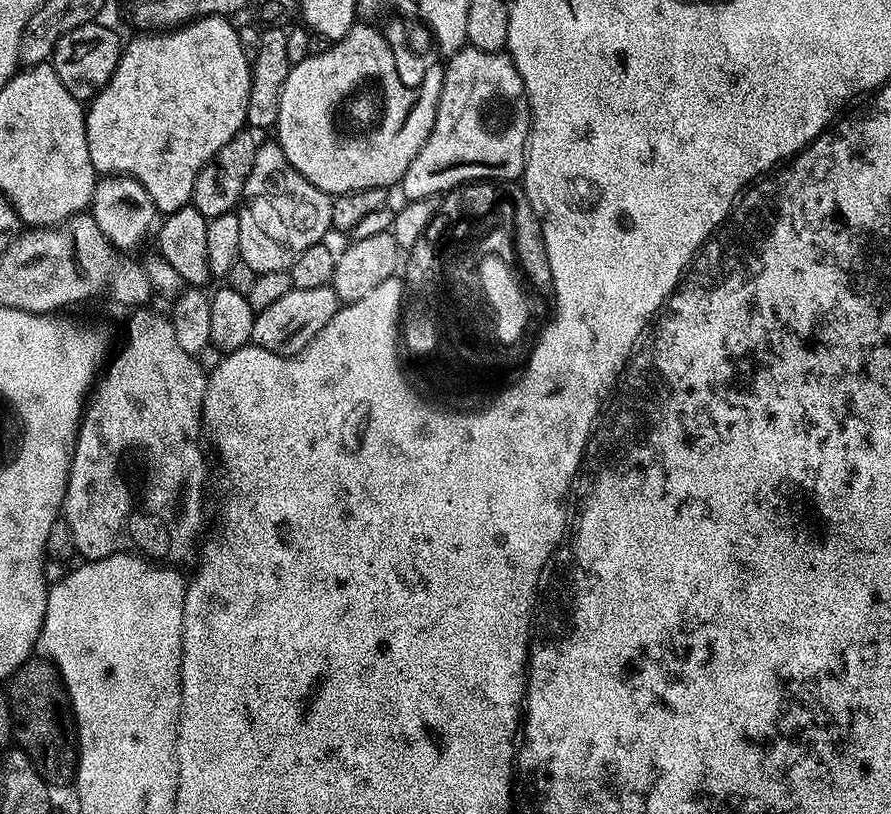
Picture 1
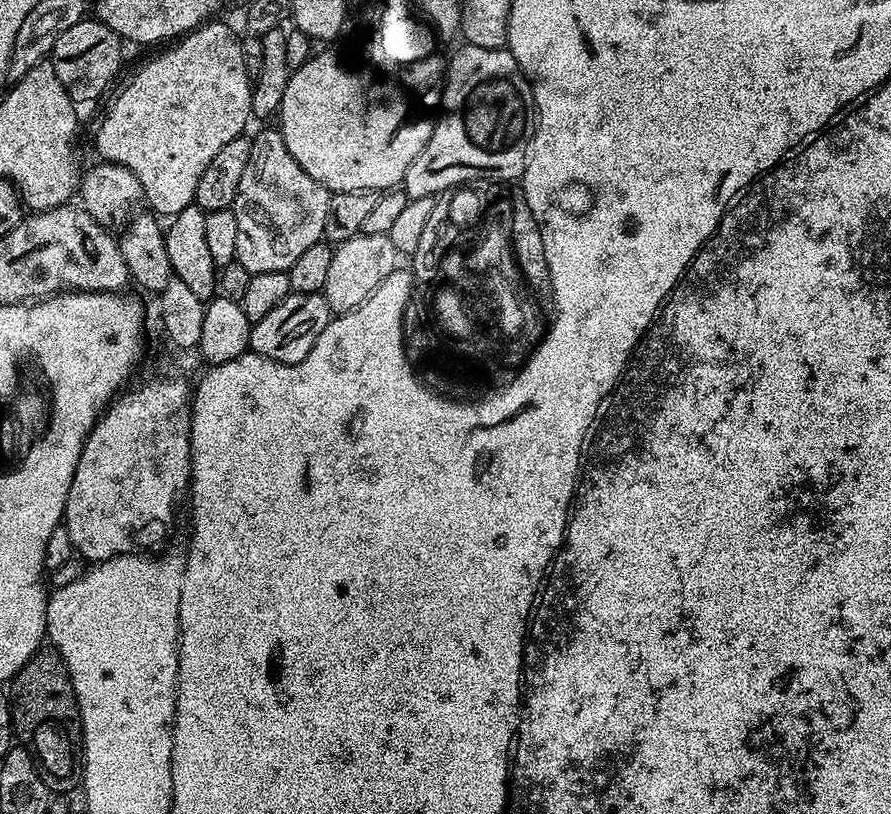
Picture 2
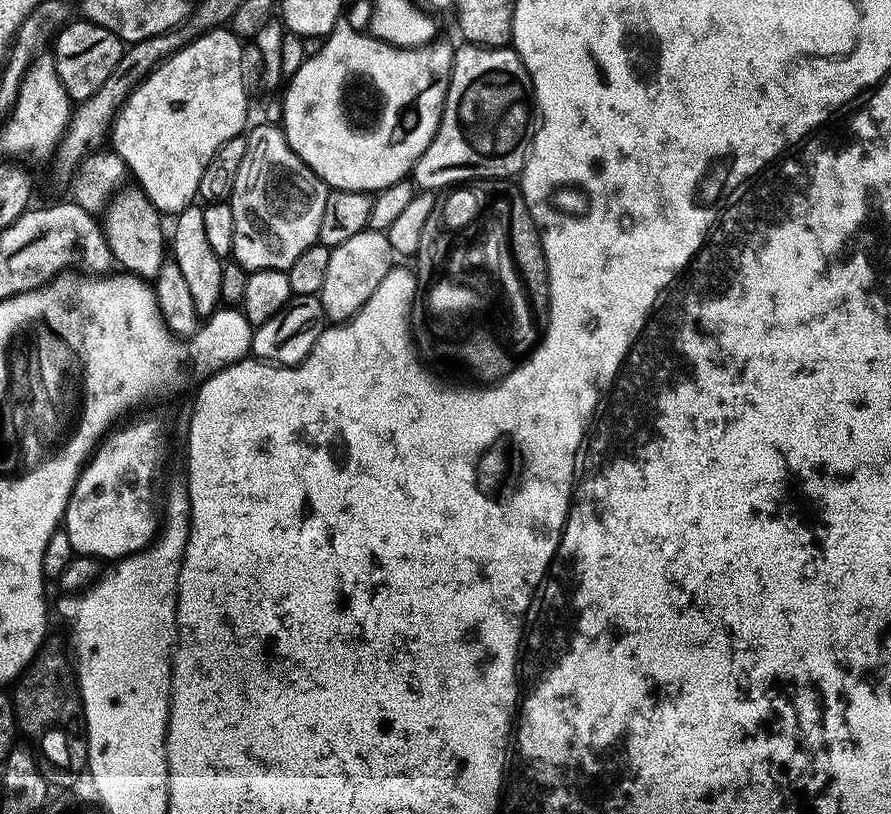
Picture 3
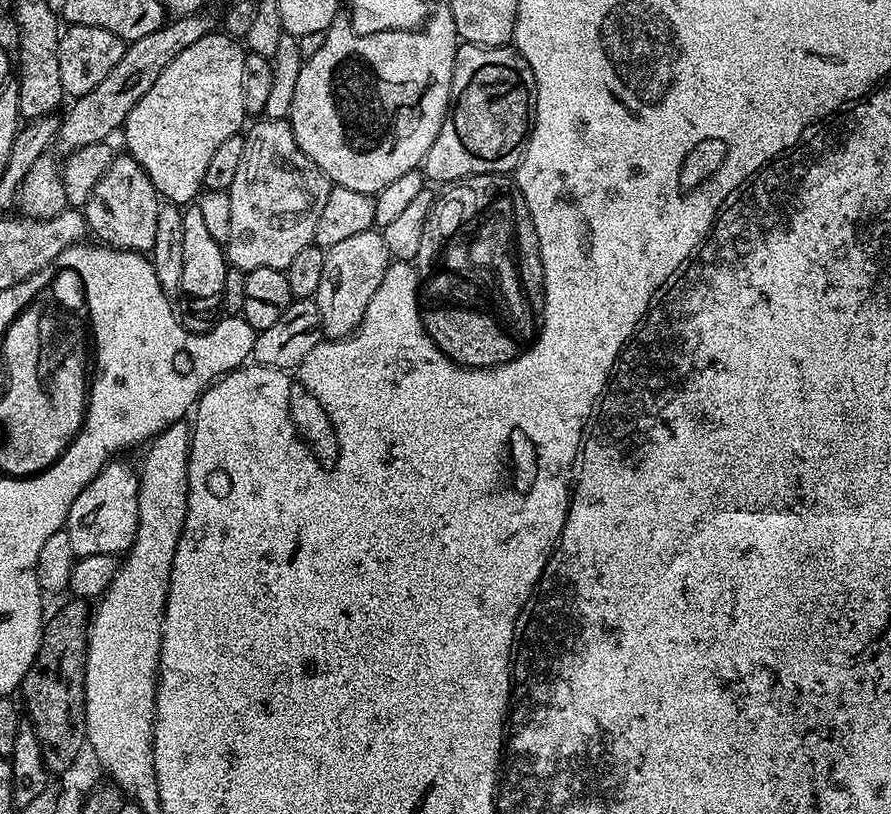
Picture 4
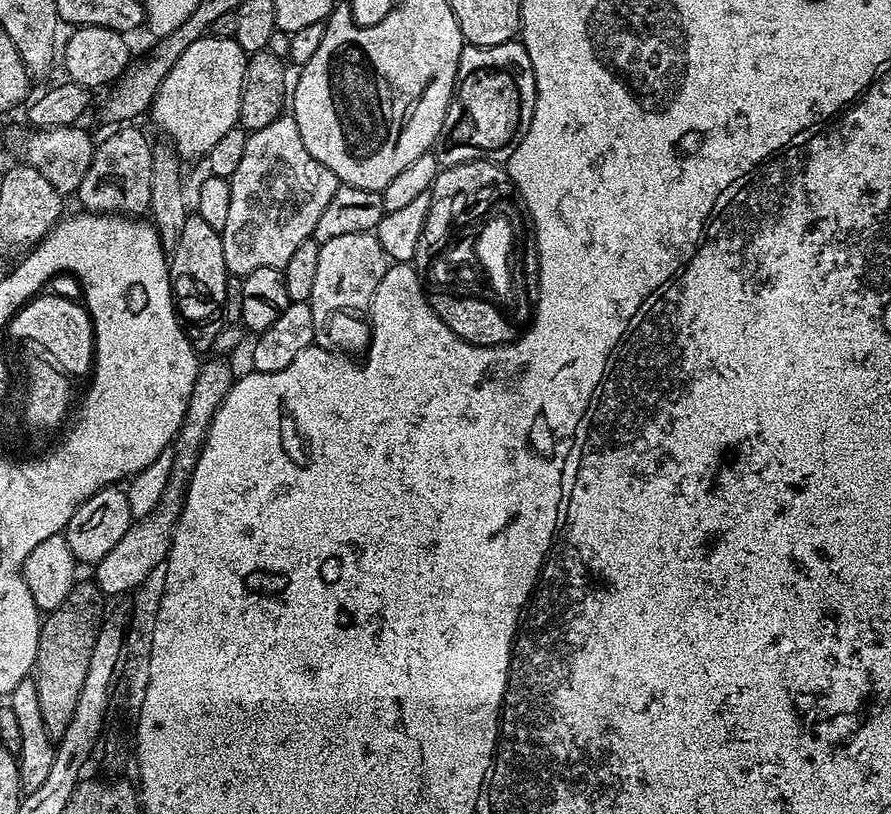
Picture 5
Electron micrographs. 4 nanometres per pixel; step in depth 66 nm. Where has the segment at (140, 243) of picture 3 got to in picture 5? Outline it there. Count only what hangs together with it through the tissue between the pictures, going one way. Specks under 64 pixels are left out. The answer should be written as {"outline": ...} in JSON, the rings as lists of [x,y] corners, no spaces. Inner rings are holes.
{"outline":[[[120,126],[104,141],[95,145],[90,162],[90,170],[82,178],[75,199],[80,199],[79,207],[89,212],[119,214],[139,217],[149,211],[148,203],[154,200],[151,192],[151,162],[153,145],[134,126]]]}

